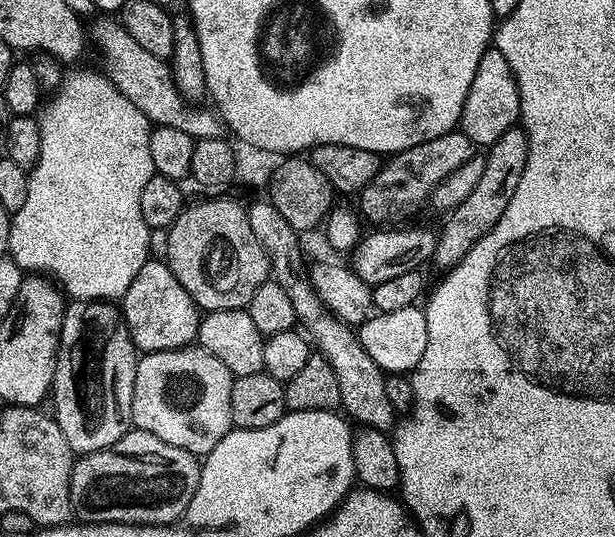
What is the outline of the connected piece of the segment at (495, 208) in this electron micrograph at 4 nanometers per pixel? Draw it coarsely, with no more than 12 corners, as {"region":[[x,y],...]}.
{"region":[[520,127],[484,153],[472,195],[449,210],[433,264],[453,267],[508,211],[528,163]]}

